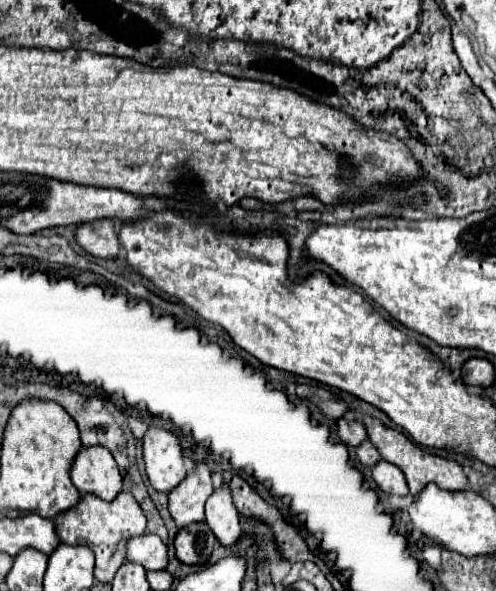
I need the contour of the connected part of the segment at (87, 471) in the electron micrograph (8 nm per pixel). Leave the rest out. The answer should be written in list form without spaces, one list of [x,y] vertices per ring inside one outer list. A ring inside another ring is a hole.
[[[82,447],[74,459],[70,475],[82,495],[92,493],[104,501],[114,501],[122,491],[120,469],[106,447]]]

